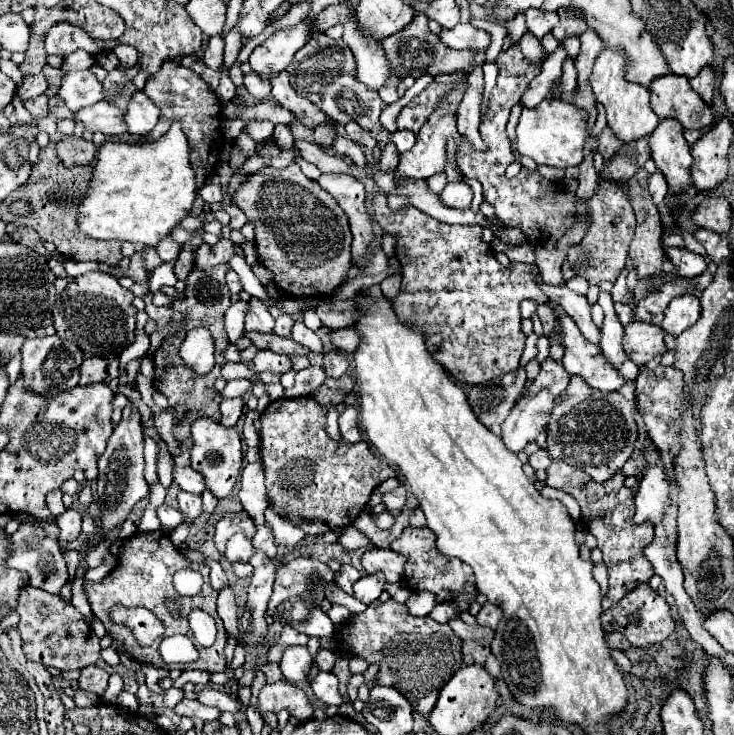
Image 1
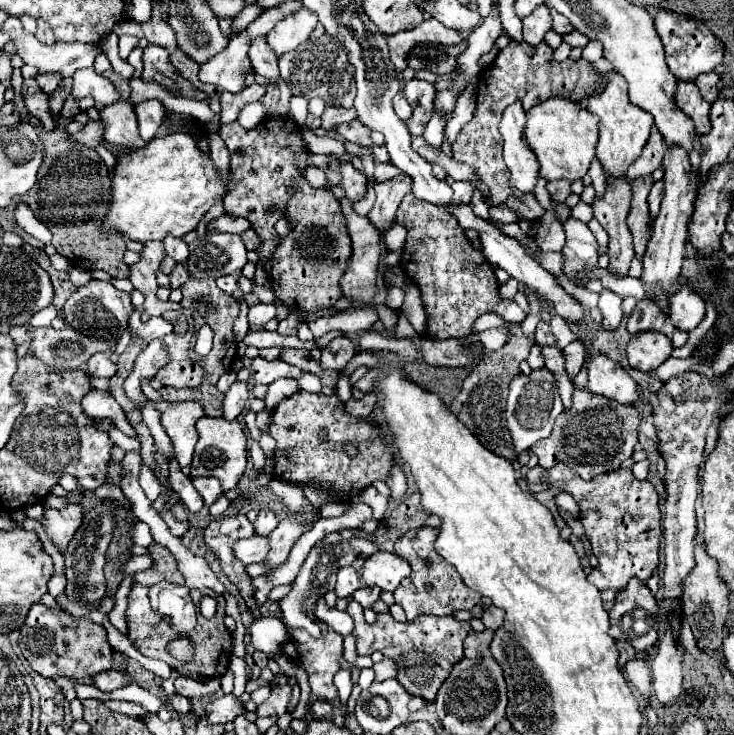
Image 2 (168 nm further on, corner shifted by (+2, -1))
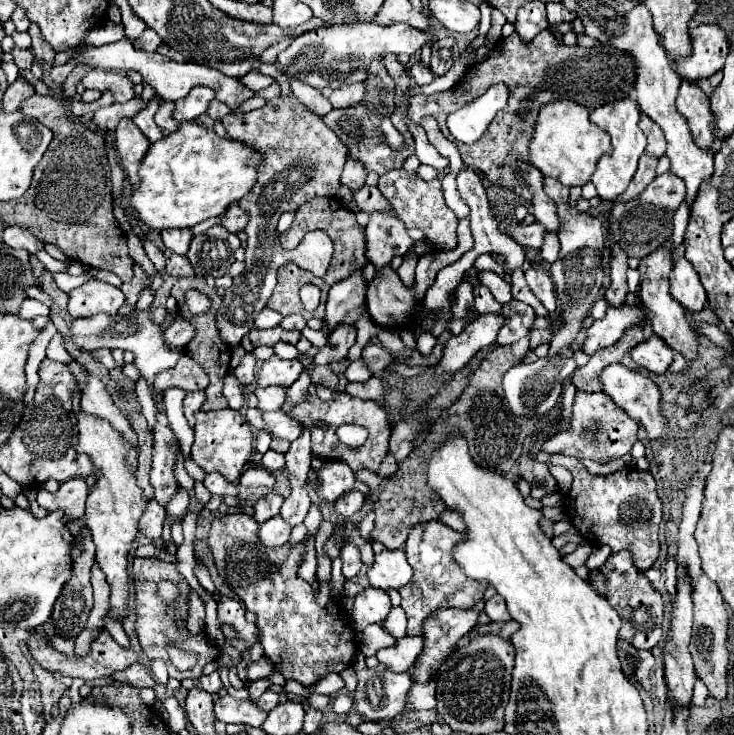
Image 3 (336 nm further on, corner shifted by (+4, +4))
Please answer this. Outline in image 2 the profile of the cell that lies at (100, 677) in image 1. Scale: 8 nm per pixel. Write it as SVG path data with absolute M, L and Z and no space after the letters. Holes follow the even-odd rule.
M109 669L109 671L101 671L101 675L95 675L93 679L91 679L91 685L93 687L97 687L97 689L101 689L103 693L109 693L109 691L113 691L113 689L119 689L119 687L125 687L125 685L129 685L129 675L123 675L121 671L117 671L117 669Z

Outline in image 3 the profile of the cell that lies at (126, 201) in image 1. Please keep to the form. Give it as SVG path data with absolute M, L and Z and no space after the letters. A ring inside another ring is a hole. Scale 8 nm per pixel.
M183 122L177 132L151 144L141 162L141 186L131 196L131 206L151 230L193 228L239 202L255 186L261 162L263 154L253 146L219 138L213 128L203 128L197 122Z

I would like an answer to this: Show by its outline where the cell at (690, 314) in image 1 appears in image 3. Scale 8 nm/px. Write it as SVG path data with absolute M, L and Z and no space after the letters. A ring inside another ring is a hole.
M685 258L677 260L673 264L673 272L671 272L671 296L675 300L679 300L687 312L697 312L705 306L707 302L707 294L705 288L693 268L693 264Z

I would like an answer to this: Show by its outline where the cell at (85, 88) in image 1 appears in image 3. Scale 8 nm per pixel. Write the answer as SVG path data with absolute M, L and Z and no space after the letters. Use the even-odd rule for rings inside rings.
M93 70L89 72L83 80L85 88L95 88L101 92L111 92L115 102L127 102L135 96L133 92L133 82L121 74L121 72L111 72L111 70Z

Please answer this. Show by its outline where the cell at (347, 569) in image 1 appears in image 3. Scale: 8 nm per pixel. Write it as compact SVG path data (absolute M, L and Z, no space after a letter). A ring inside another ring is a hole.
M347 542L347 544L341 548L341 558L343 558L343 576L345 576L347 580L351 580L353 576L359 574L361 566L363 566L361 554L359 554L359 546Z

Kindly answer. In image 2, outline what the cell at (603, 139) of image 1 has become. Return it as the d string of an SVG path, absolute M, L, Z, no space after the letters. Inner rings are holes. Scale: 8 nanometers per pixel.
M617 179L617 183L605 181L605 195L595 195L591 207L595 219L603 225L609 235L609 271L617 275L627 275L629 265L635 257L633 239L627 227L631 203L631 185L627 179Z

